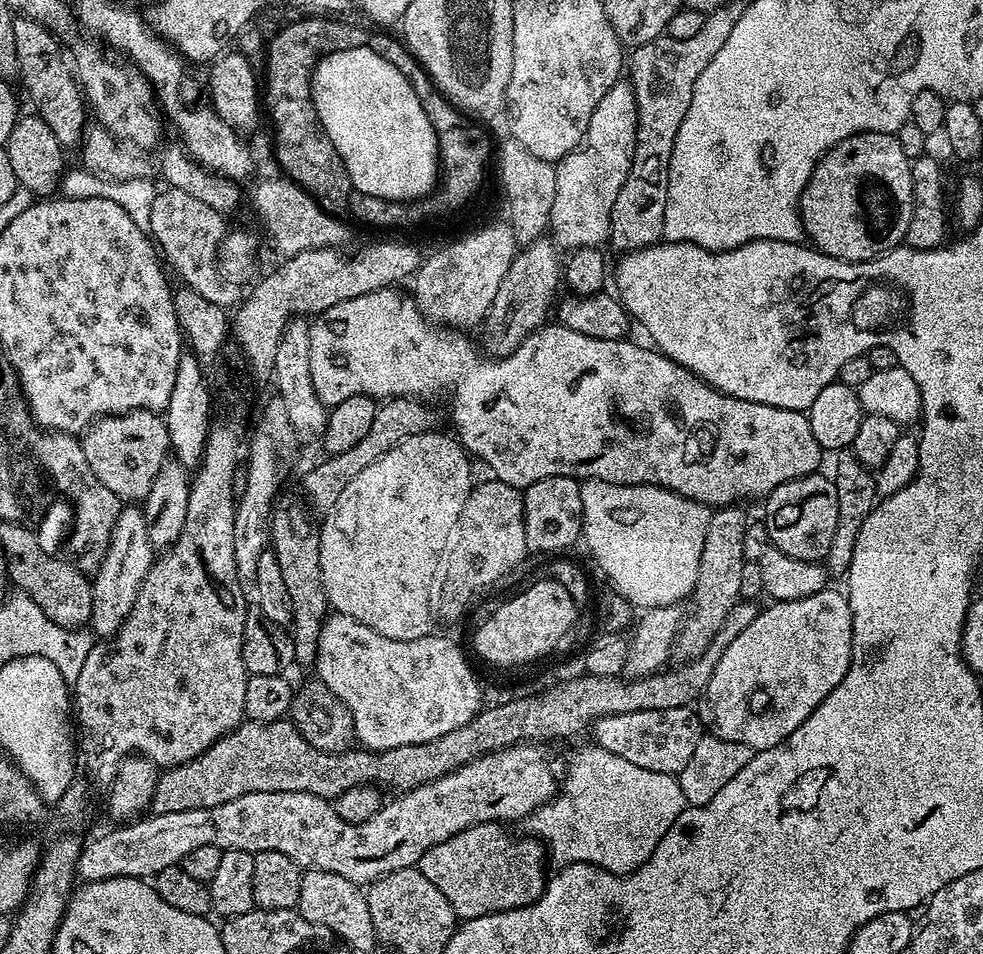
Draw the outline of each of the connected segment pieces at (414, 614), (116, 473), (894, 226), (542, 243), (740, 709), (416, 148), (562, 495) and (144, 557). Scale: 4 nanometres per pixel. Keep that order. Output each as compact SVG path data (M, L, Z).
M433 430L414 434L410 438L398 442L398 446L386 450L386 454L382 454L382 458L370 462L370 466L366 466L366 470L361 470L346 485L346 490L342 490L338 502L334 502L334 506L327 509L325 516L328 517L325 518L324 524L322 520L319 525L322 582L326 582L326 598L331 611L354 618L362 626L370 626L370 630L374 630L391 640L413 640L429 635L431 628L428 627L432 624L432 583L435 580L437 583L438 573L442 568L444 551L446 550L446 542L450 538L450 530L454 526L454 522L458 522L458 514L462 514L462 506L466 506L466 498L471 494L474 487L474 479L472 480L473 461L464 451L464 447L460 445L460 441L456 439L455 435L448 433L447 436L446 433L440 431Z
M134 410L122 412L118 416L101 416L100 419L83 433L82 443L86 462L90 462L90 470L94 470L94 478L106 486L122 502L143 502L150 494L150 486L154 486L154 478L158 478L158 470L162 470L164 461L169 459L172 443L168 437L168 424L159 412Z
M863 132L861 136L851 136L831 148L816 164L810 182L800 196L800 221L811 247L850 262L872 260L892 248L901 247L910 226L911 209L912 161L899 145L898 136L890 132Z
M541 238L523 245L512 260L510 270L506 270L506 278L502 278L494 302L490 302L490 310L484 315L483 351L492 358L509 356L522 346L526 337L543 328L554 308L552 295L556 292L556 283L559 285L561 280L562 252L555 239Z
M840 594L837 600L824 599L781 600L769 603L769 608L765 607L758 614L758 618L754 618L754 622L750 622L750 626L746 626L746 630L742 630L742 634L738 634L738 638L734 638L734 642L730 642L730 646L726 646L726 654L722 654L722 658L718 658L718 666L714 666L714 674L702 697L702 705L704 704L702 724L711 735L722 738L726 742L742 742L758 752L766 750L770 746L778 746L790 734L794 734L794 730L798 730L798 726L802 726L802 722L806 722L806 718L810 718L812 711L823 702L826 694L830 694L830 690L834 690L838 686L838 682L842 682L842 678L848 672L852 657L852 615L847 595Z
M369 46L328 53L311 71L310 102L346 166L351 187L361 197L387 201L420 200L437 187L440 154L437 130L430 124L414 87L398 66L392 66L381 53L375 53Z
M551 476L523 489L526 542L533 553L564 554L575 540L577 543L581 539L584 531L584 511L580 485L581 481L575 476Z
M121 507L118 522L114 522L114 530L110 534L110 546L106 550L106 558L102 558L100 569L91 577L92 618L90 628L97 637L115 636L117 630L122 626L122 622L126 622L130 610L134 610L138 590L142 590L142 582L152 569L153 559L154 549L150 542L150 534L146 534L143 507Z

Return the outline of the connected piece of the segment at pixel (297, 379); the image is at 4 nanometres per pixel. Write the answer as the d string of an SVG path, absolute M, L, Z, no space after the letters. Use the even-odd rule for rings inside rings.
M307 317L288 320L278 342L272 379L278 390L277 397L285 403L290 424L301 443L317 443L323 437L329 413L327 405L318 398L310 375L310 328L311 321Z

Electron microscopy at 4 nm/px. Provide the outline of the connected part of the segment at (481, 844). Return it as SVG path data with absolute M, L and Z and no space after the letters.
M499 823L475 824L422 854L419 869L456 911L461 921L489 916L495 912L530 906L544 892L546 849L531 835L507 836Z

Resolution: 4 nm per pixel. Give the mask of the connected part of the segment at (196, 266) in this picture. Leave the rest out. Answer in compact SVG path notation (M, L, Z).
M171 186L157 191L154 198L154 211L150 214L150 233L158 245L165 261L172 260L176 272L183 283L202 294L206 302L214 302L218 307L227 309L228 304L235 305L241 299L241 285L235 280L228 280L220 273L220 262L216 255L226 235L224 228L225 213L214 210L214 206L206 206L206 202L198 202L194 194L186 194L186 190L178 190Z

